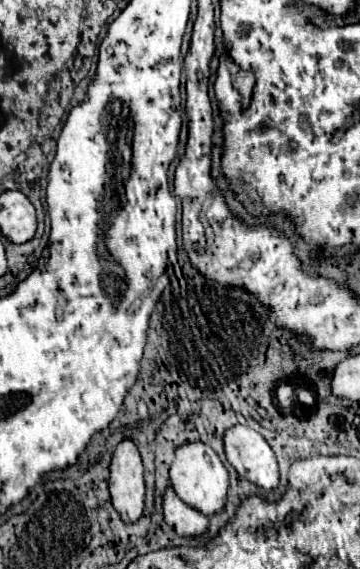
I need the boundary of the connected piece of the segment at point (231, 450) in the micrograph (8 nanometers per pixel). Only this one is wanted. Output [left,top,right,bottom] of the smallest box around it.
[223,425,277,489]

